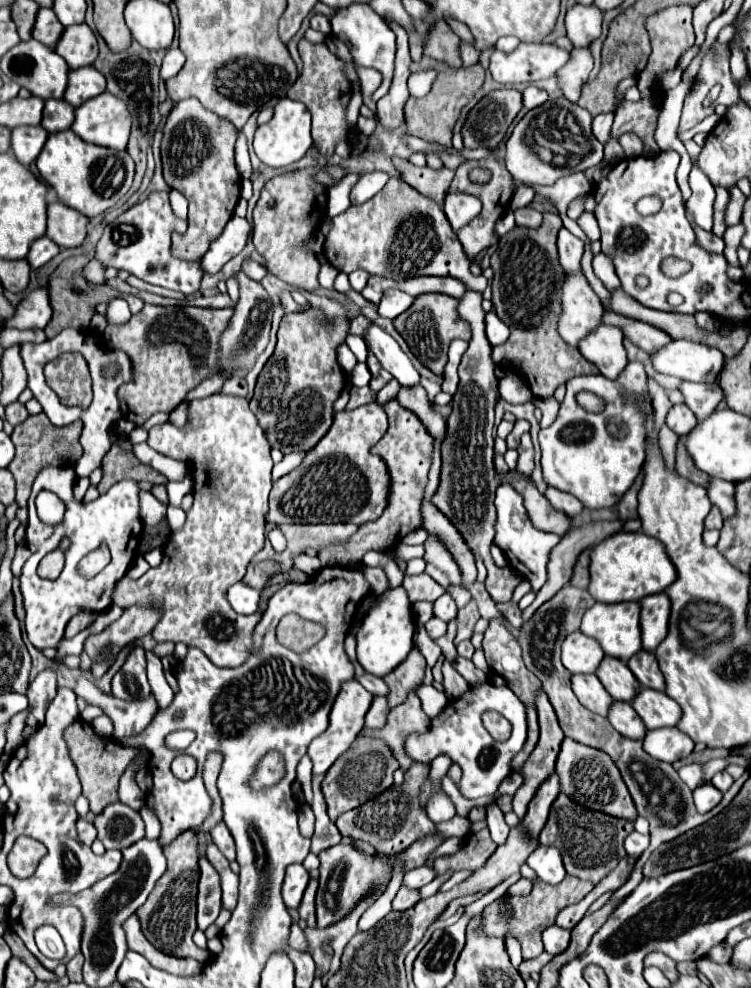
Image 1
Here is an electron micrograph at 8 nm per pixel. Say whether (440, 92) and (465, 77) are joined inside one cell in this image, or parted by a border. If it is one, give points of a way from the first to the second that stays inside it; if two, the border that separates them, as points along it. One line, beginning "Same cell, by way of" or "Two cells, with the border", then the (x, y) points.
Same cell, by way of (452, 86)

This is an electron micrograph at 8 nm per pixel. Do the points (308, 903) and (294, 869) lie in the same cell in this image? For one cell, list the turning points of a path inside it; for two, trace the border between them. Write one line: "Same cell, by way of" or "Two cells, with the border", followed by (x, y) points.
Two cells, with the border (297, 910), (300, 906), (303, 894), (307, 889), (307, 884), (309, 883), (310, 879)

